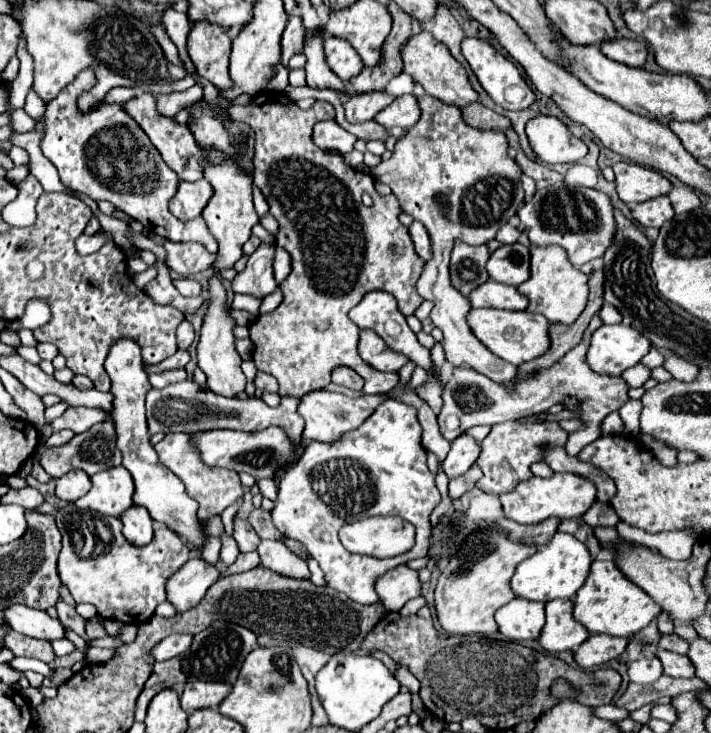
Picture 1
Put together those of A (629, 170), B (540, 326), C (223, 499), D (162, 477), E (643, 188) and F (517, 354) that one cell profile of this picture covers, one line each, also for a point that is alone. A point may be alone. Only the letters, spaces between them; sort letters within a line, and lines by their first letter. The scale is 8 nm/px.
A E
B F
C
D

